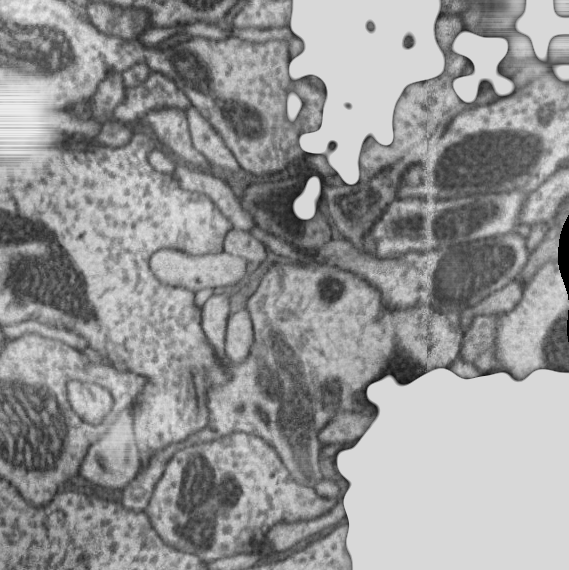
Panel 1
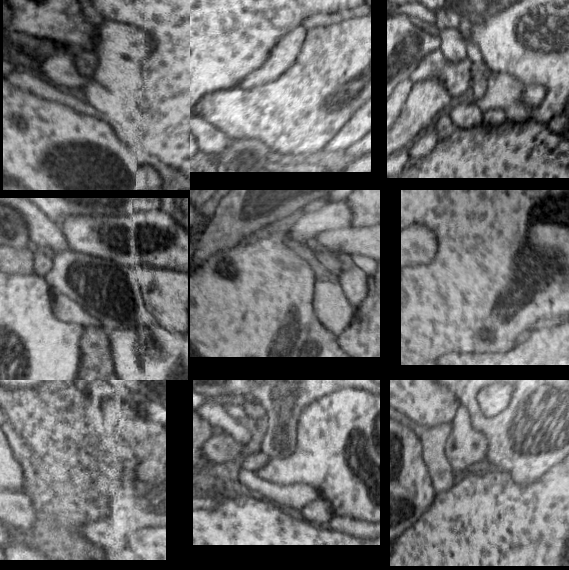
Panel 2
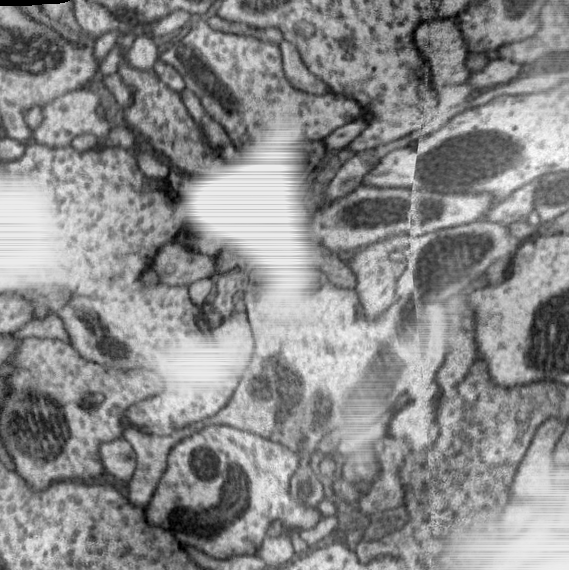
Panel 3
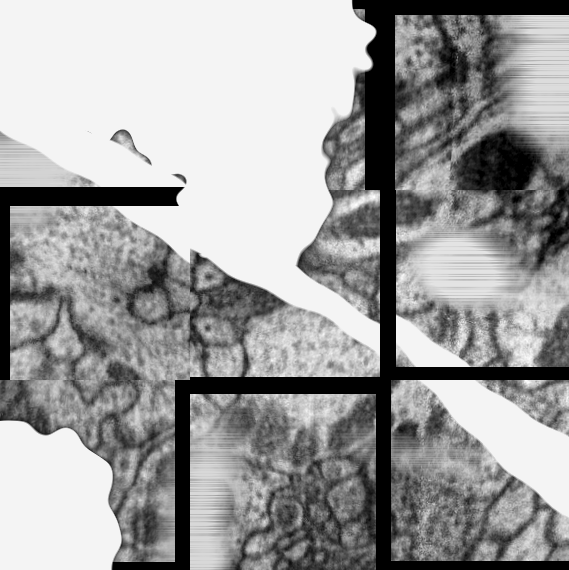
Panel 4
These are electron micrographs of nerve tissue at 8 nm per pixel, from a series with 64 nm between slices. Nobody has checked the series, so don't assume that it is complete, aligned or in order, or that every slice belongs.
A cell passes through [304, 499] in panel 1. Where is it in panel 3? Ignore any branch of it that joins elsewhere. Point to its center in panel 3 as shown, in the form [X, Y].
[224, 487]

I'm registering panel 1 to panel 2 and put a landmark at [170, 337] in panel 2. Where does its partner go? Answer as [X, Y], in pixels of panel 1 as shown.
[400, 325]

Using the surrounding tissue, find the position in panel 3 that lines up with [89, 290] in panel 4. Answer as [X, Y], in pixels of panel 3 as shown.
[83, 268]

